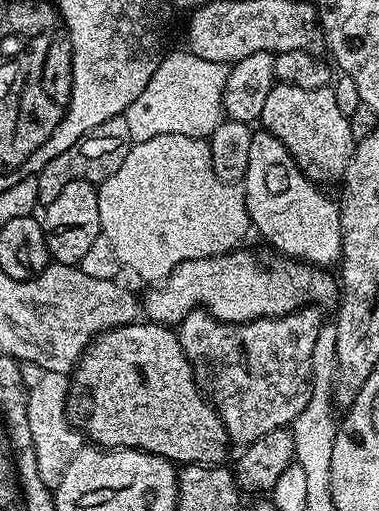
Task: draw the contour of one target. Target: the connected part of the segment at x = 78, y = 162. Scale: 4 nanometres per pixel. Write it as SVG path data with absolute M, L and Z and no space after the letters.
M125 116L112 117L96 135L82 137L71 148L49 160L42 169L38 170L36 174L38 204L42 208L49 206L59 197L63 188L71 182L83 181L100 185L119 169L120 164L129 154L132 144Z

